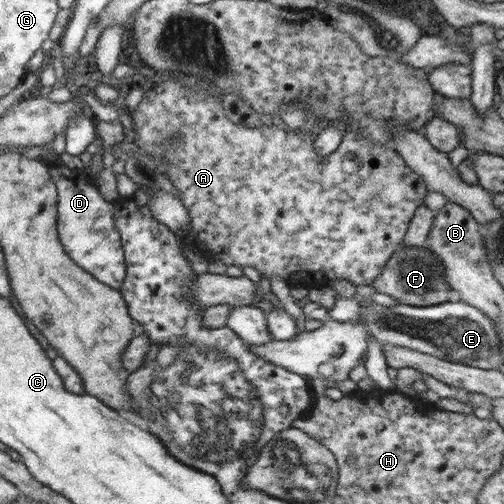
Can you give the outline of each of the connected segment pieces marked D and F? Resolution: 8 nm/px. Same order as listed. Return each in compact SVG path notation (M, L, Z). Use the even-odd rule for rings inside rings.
M60 163L50 165L50 173L58 187L58 233L62 239L63 246L66 247L67 254L74 259L85 271L89 271L100 282L120 290L127 277L126 251L122 245L122 233L115 222L115 202L107 201L95 185L94 178L84 173L83 169L71 169Z
M397 246L393 256L386 262L382 273L371 282L371 287L377 293L397 299L397 303L408 306L434 306L449 301L447 295L450 287L447 286L443 274L442 262L426 247L403 248Z

